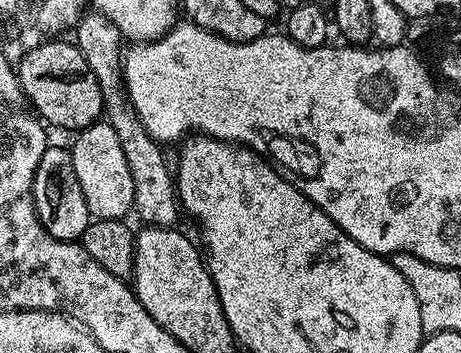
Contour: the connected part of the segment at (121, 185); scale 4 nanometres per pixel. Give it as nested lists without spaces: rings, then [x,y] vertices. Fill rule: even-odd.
[[[100,120],[74,135],[75,143],[70,143],[73,172],[77,172],[77,184],[85,195],[85,204],[92,219],[123,220],[132,213],[134,204],[133,174],[110,123]]]

